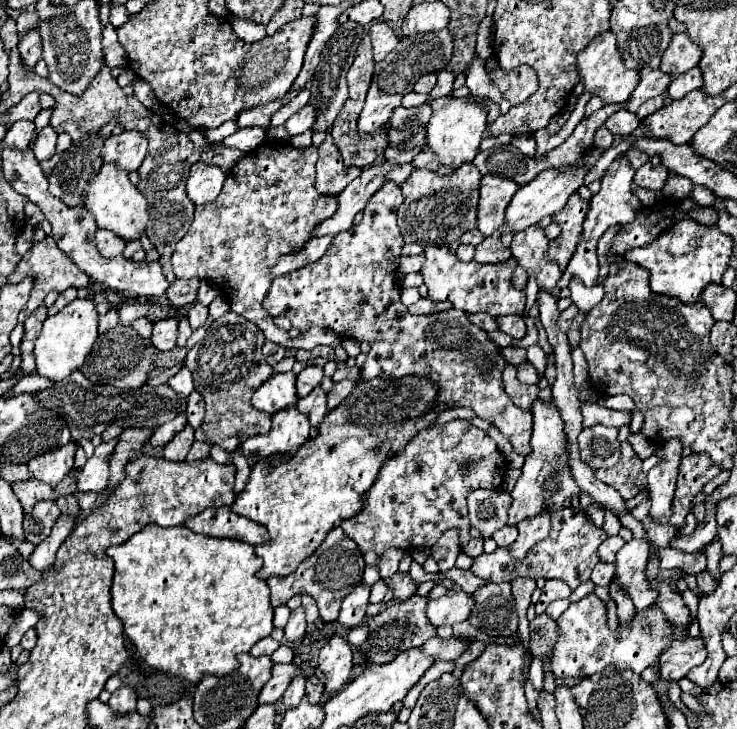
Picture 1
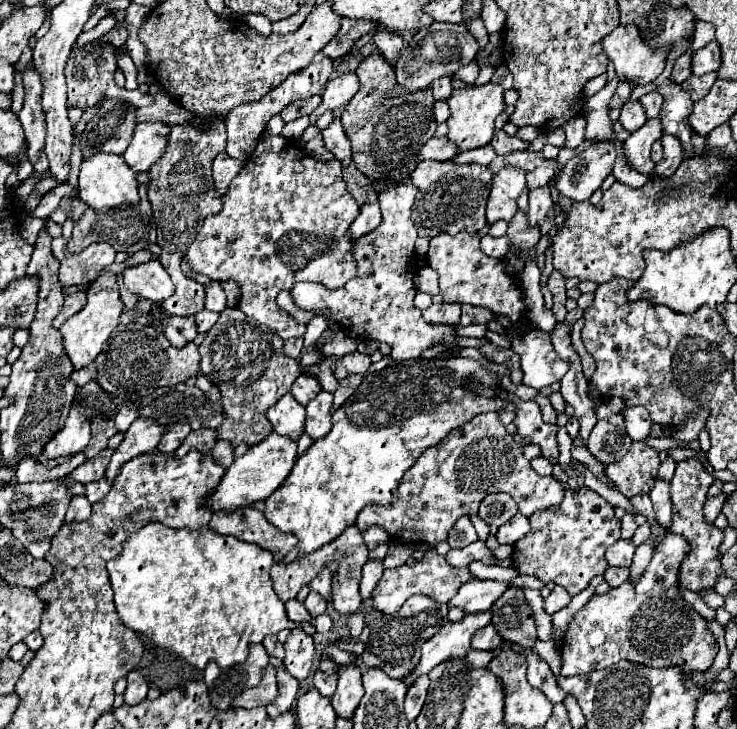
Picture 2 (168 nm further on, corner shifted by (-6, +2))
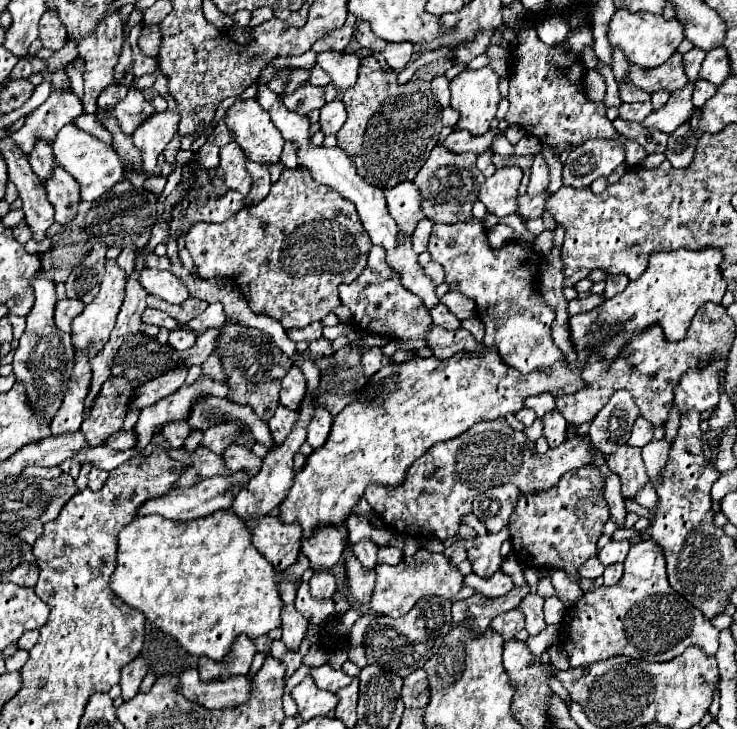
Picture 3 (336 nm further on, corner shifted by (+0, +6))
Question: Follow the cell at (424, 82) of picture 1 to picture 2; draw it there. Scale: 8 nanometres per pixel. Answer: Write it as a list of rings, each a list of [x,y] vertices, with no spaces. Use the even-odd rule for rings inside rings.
[[[442,76],[442,78],[434,80],[434,82],[430,84],[430,88],[432,88],[432,96],[434,96],[434,98],[446,100],[446,98],[450,96],[450,92],[452,92],[452,78],[450,78],[450,76]]]

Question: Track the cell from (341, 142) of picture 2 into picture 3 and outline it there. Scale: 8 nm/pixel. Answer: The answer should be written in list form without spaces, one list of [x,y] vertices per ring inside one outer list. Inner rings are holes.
[[[340,98],[328,102],[322,106],[320,110],[320,130],[328,136],[328,134],[336,134],[346,122],[346,108],[342,104]]]

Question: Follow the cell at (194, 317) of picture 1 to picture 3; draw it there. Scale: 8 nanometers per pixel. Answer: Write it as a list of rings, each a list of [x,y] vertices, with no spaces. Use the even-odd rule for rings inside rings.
[[[210,304],[202,314],[198,314],[192,322],[188,322],[188,328],[194,332],[204,332],[208,328],[222,328],[228,320],[222,304]]]

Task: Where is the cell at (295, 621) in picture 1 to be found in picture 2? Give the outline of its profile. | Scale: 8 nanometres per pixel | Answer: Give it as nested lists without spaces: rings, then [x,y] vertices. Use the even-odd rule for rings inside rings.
[[[310,592],[308,594],[308,598],[304,600],[304,606],[306,606],[306,610],[308,610],[308,614],[312,616],[312,618],[316,618],[316,616],[320,616],[320,614],[324,614],[324,610],[326,610],[326,600],[324,598],[320,598],[318,594],[314,594],[314,592]]]

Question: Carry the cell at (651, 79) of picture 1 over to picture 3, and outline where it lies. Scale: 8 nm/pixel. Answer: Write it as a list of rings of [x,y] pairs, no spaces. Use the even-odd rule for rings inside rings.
[[[692,48],[690,52],[684,54],[684,68],[686,68],[686,76],[690,80],[698,78],[698,70],[700,70],[700,64],[702,64],[704,56],[706,56],[706,52],[700,50],[700,48]]]

